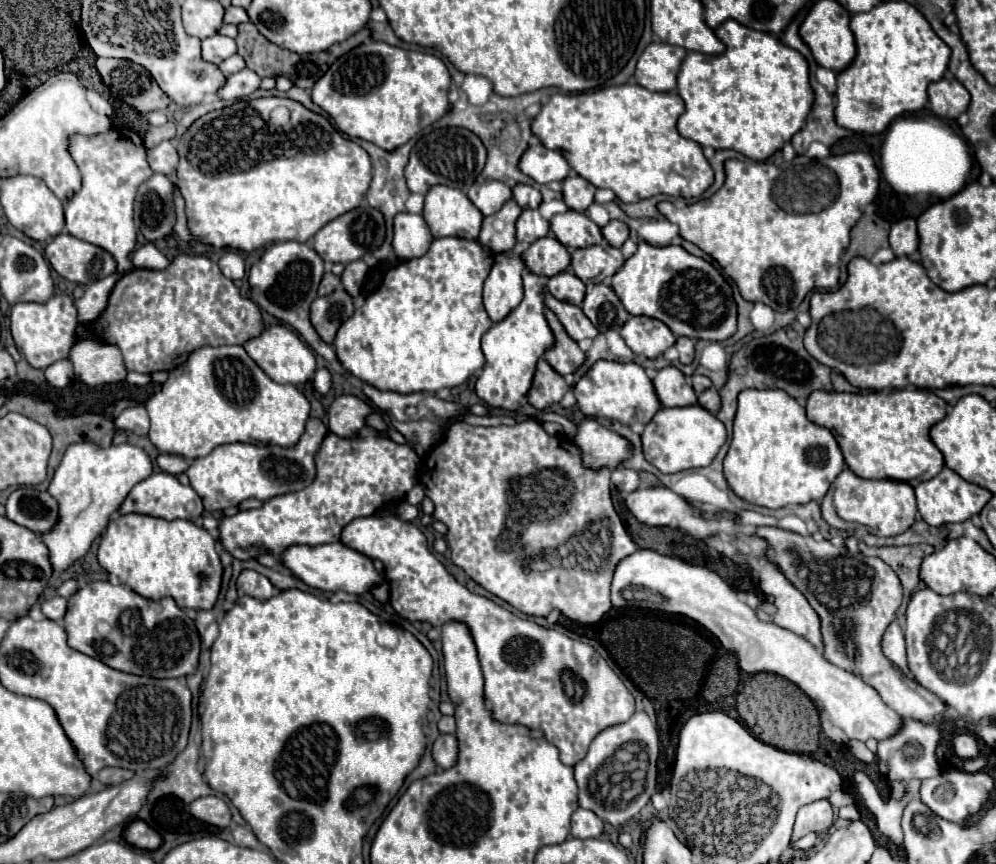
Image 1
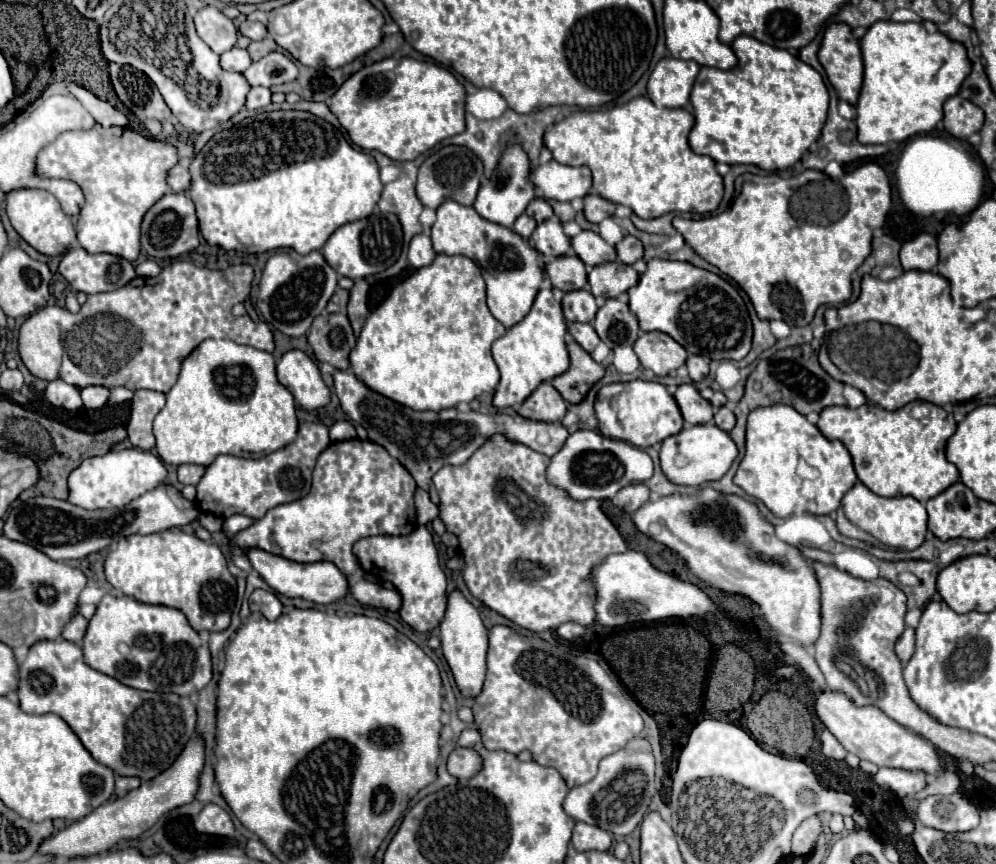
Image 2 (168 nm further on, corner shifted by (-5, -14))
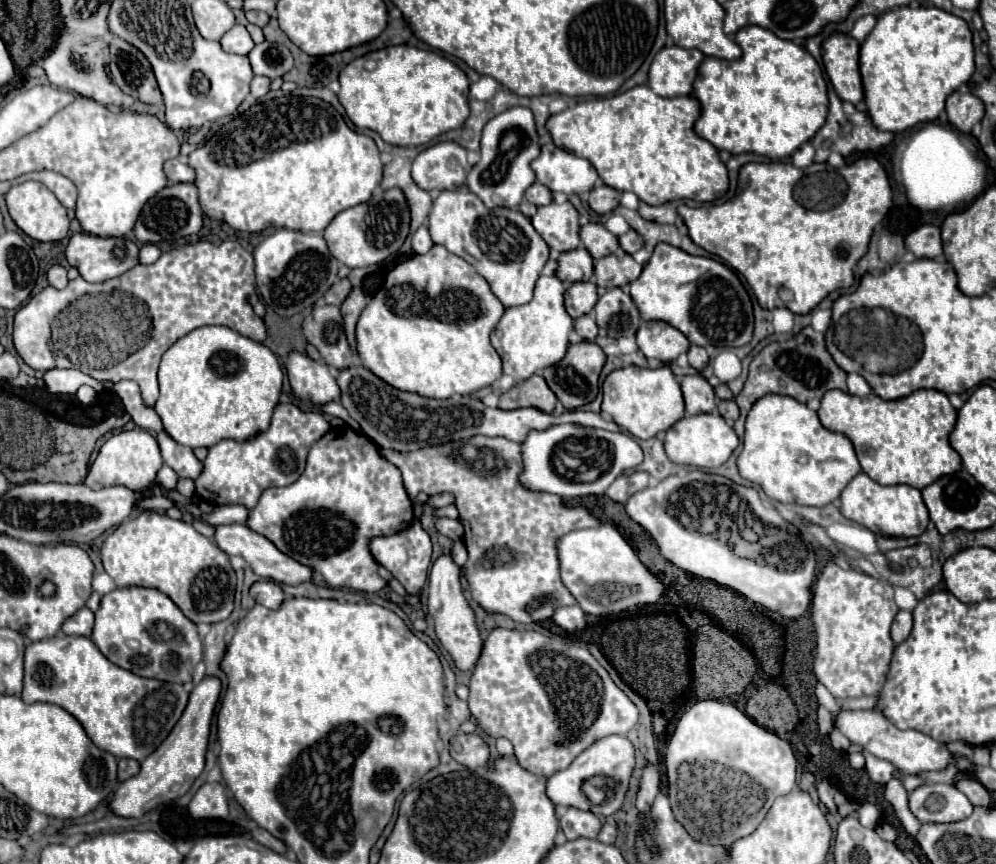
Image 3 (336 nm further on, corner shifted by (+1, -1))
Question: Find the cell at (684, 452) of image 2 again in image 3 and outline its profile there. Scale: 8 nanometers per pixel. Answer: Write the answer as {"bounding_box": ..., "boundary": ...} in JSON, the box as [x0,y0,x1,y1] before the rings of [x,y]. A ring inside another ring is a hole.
{"bounding_box":[664,413,738,469],"boundary":[[[700,413],[700,415],[684,415],[676,425],[666,431],[664,449],[670,461],[680,465],[692,465],[700,469],[714,469],[728,461],[732,451],[738,447],[738,437],[734,429],[722,419],[718,413]]]}

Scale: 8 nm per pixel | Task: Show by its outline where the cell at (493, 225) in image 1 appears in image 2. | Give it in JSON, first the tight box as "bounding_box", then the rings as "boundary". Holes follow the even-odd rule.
{"bounding_box":[512,214,536,240],"boundary":[[[522,214],[522,216],[514,222],[514,226],[512,226],[512,230],[514,230],[518,236],[524,236],[524,240],[530,238],[530,234],[534,232],[534,228],[536,228],[536,220],[532,220],[532,218],[526,216],[526,214]]]}

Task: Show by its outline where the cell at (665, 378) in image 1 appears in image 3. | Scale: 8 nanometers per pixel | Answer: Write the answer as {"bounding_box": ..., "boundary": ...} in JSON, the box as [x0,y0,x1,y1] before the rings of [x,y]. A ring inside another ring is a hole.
{"bounding_box":[680,375,716,415],"boundary":[[[686,375],[680,385],[686,401],[686,413],[698,415],[712,413],[716,409],[714,389],[702,375]]]}

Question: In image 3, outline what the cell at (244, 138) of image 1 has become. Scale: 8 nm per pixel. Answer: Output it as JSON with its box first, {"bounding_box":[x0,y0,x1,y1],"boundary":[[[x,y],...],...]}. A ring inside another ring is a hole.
{"bounding_box":[188,95,384,233],"boundary":[[[292,95],[258,103],[234,117],[206,145],[190,153],[188,165],[196,171],[196,187],[204,215],[248,233],[258,233],[266,227],[320,233],[340,211],[372,197],[372,191],[382,181],[384,167],[374,139],[350,129],[330,103],[316,97]]]}

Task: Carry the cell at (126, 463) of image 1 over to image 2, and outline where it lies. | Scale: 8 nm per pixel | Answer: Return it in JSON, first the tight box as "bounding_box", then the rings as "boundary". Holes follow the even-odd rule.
{"bounding_box":[68,448,166,510],"boundary":[[[138,448],[128,450],[110,450],[104,456],[92,456],[86,458],[78,468],[74,468],[68,476],[68,502],[76,504],[80,508],[88,510],[100,510],[100,508],[124,508],[124,504],[130,504],[144,492],[156,488],[166,478],[166,468],[158,456],[152,452],[144,452]]]}

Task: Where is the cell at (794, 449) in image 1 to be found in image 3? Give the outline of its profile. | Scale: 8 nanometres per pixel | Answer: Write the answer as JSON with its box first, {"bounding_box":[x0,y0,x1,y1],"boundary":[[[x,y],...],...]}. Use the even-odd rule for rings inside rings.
{"bounding_box":[738,395,862,507],"boundary":[[[766,395],[754,403],[746,417],[746,435],[742,453],[738,457],[738,469],[744,479],[760,485],[770,499],[814,507],[824,507],[838,499],[844,487],[862,471],[850,439],[846,435],[824,429],[816,411],[786,395]]]}

